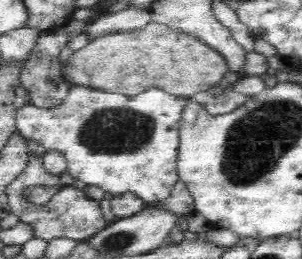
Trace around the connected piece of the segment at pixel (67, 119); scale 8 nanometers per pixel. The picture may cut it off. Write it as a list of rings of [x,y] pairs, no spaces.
[[[71,85],[63,102],[55,108],[41,110],[31,104],[16,109],[16,130],[23,138],[33,140],[47,151],[57,151],[66,162],[66,172],[89,186],[97,186],[112,196],[132,192],[147,204],[157,204],[167,198],[173,185],[179,180],[177,172],[180,120],[187,102],[200,104],[213,116],[233,112],[250,99],[249,95],[225,90],[224,94],[211,96],[209,92],[194,94],[191,98],[171,96],[159,88],[145,92],[145,102],[123,102],[125,96],[91,89],[88,86]]]

